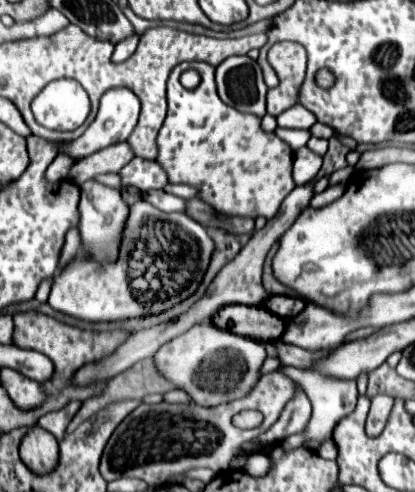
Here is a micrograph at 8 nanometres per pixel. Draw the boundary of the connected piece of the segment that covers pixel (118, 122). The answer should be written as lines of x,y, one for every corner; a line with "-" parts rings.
112,88
100,98
100,108
98,108
98,114
96,114
94,122
86,128
86,132
78,140
62,144
62,152
70,154
74,158
84,158
86,154
92,154
92,152
96,152
100,148
110,146
110,144
124,142
130,136
130,132
134,130
134,126
138,122
138,114
140,114
140,100
134,96
132,90

